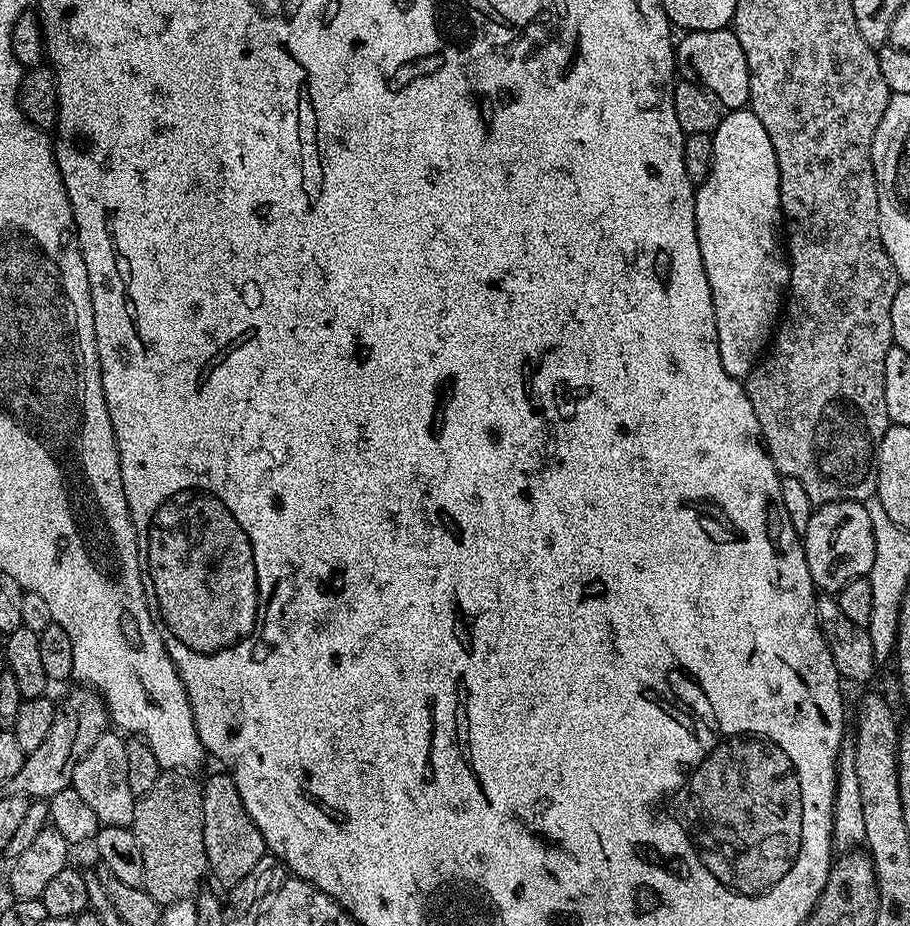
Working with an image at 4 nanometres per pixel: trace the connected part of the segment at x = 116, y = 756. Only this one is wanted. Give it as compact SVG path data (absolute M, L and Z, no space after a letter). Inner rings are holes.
M109 730L90 746L90 750L74 766L70 785L98 814L101 825L129 827L134 822L134 806L137 796L130 790L126 778L126 740L119 731Z

